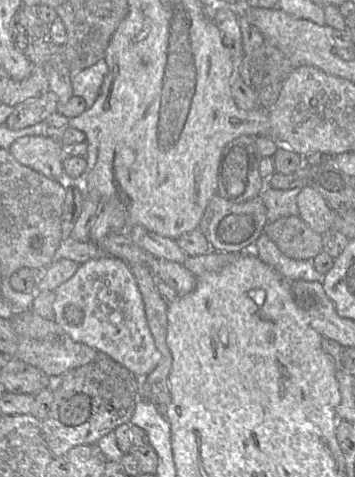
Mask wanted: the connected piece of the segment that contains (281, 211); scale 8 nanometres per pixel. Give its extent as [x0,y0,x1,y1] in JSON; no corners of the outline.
[260,187,301,222]

